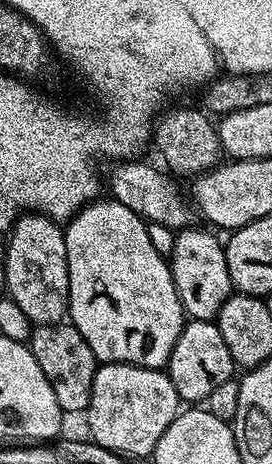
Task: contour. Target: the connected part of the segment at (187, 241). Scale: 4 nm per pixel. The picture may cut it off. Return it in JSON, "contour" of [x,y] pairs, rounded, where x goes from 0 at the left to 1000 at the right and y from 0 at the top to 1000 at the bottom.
{"contour":[[[702,485],[643,504],[618,565],[673,672],[699,688],[787,692],[798,690],[824,649],[838,649],[860,627],[860,608],[853,597],[838,597],[838,563],[820,517],[801,517],[783,496],[743,489]]]}

